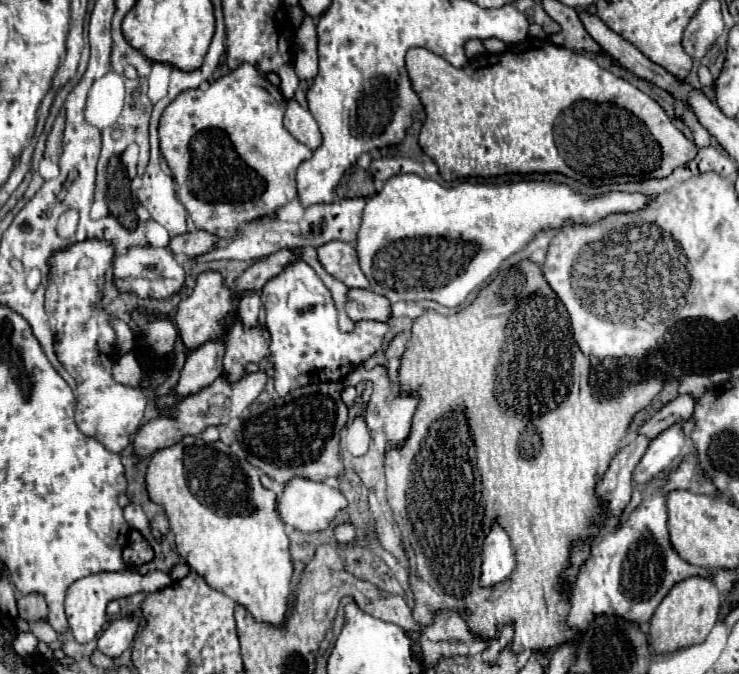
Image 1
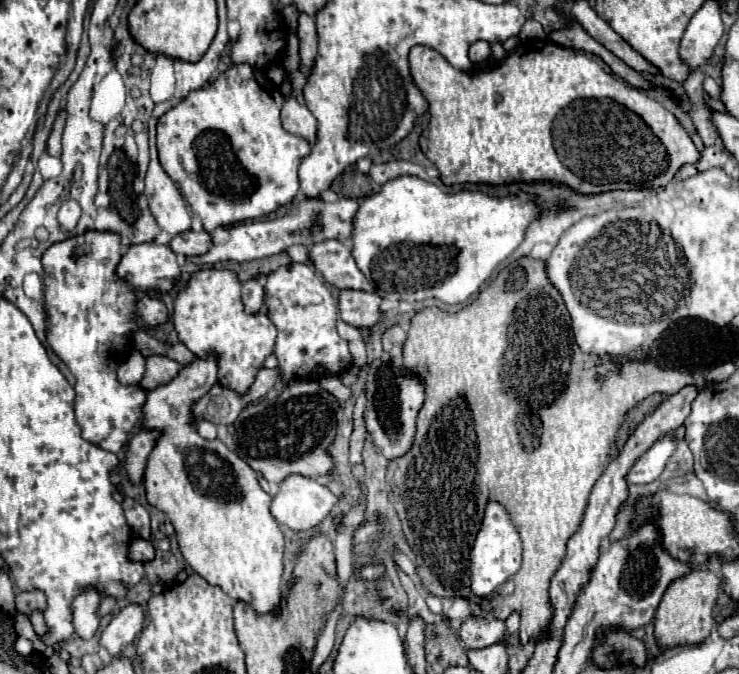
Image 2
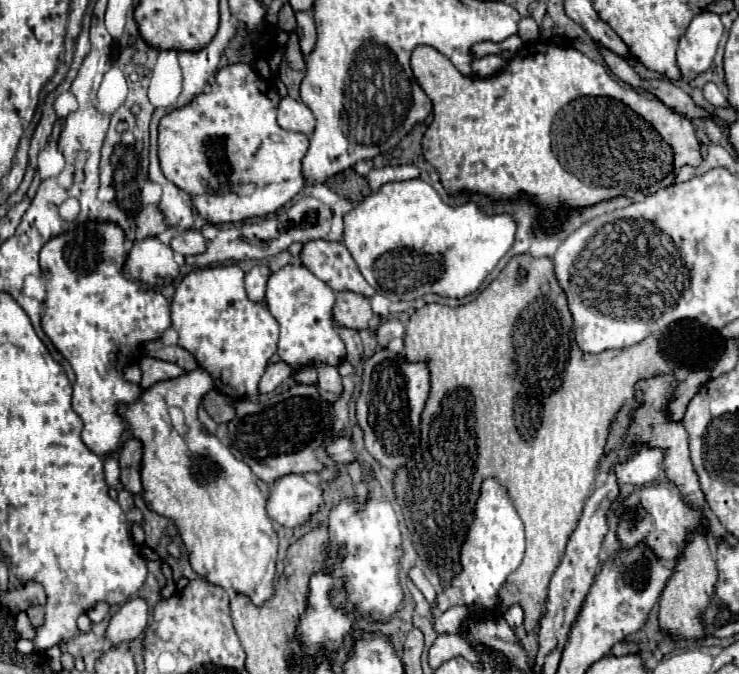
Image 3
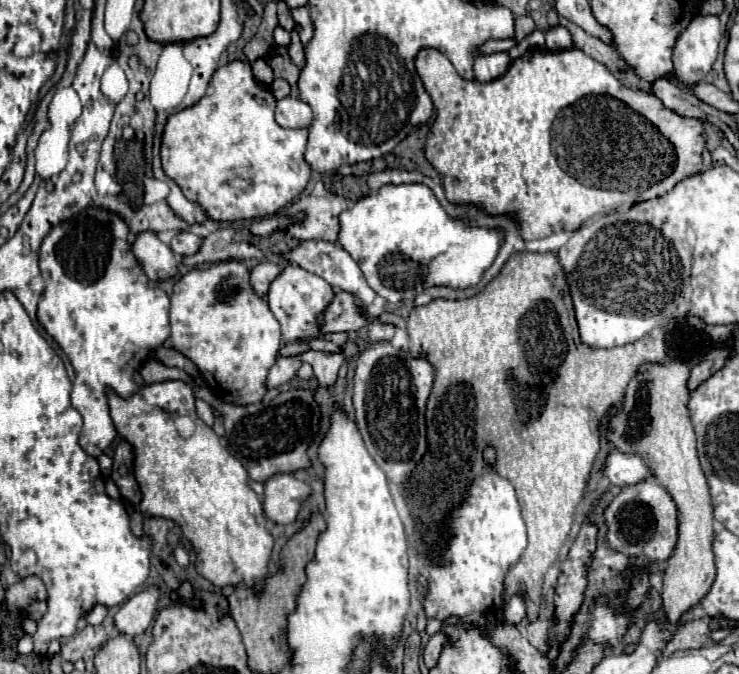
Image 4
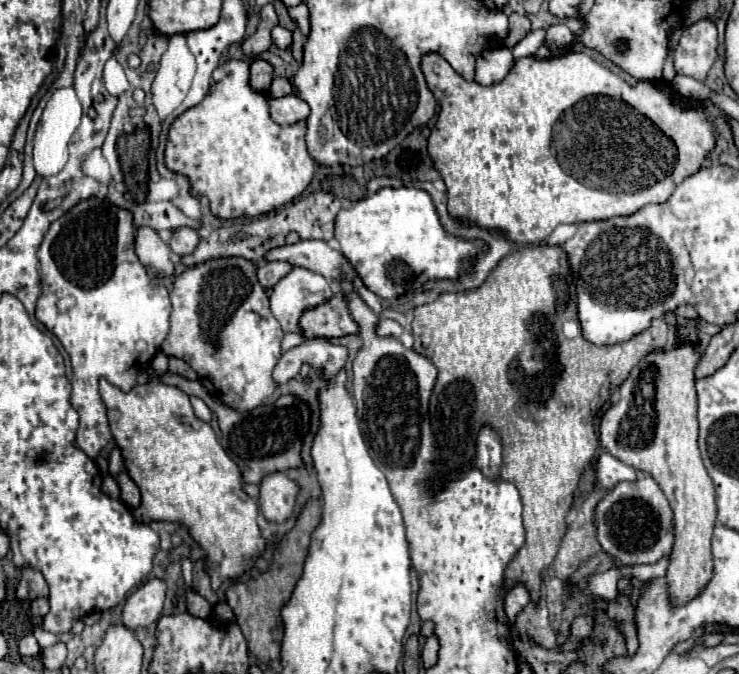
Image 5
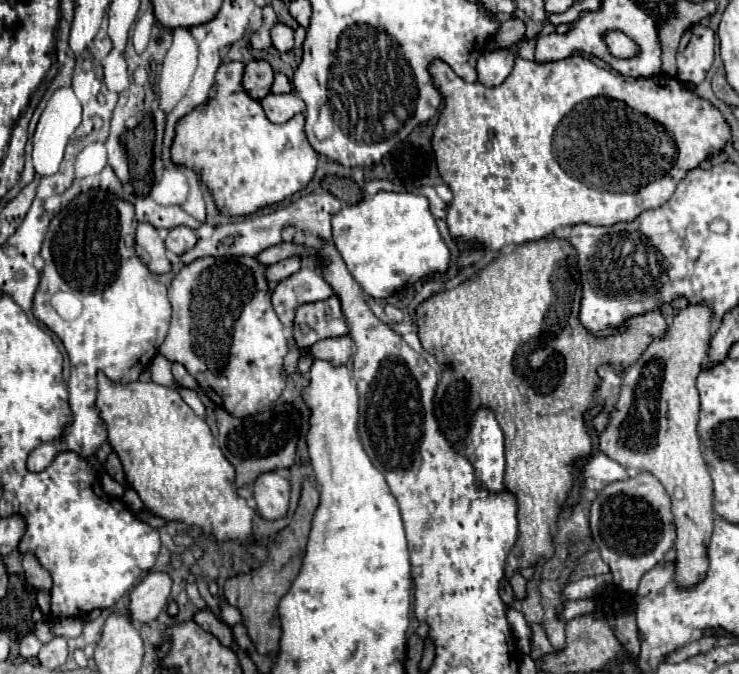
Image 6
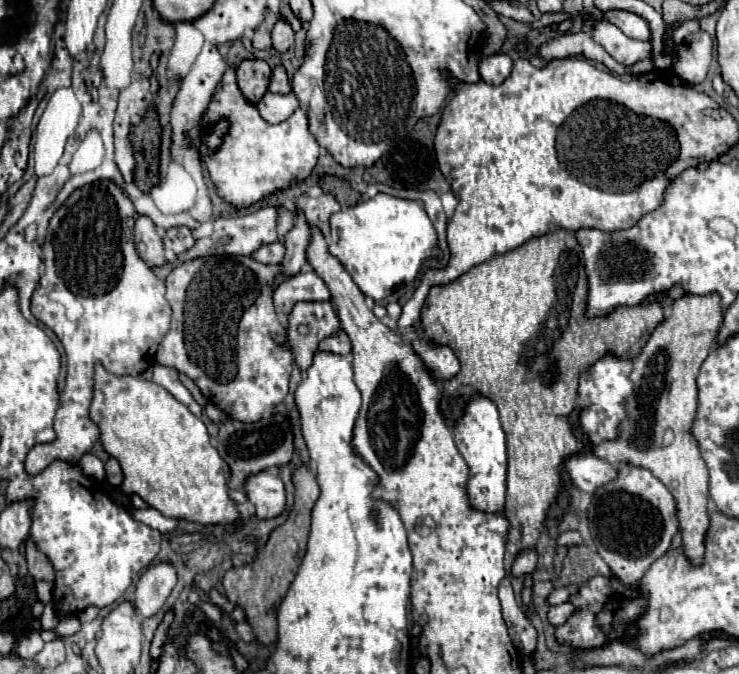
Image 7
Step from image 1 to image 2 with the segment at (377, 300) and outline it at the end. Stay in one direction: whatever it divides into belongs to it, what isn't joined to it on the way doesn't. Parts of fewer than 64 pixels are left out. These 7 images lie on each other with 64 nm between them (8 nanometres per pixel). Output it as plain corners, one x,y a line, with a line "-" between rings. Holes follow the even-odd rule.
342,290
338,298
340,320
356,328
372,328
382,316
378,304
380,304
380,298
372,292

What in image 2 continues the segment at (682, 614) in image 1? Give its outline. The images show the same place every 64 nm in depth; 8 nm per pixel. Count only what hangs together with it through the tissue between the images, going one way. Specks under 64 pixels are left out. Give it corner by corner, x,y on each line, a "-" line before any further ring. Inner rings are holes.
692,568
688,574
676,578
664,592
656,618
654,618
654,634
660,646
682,646
682,644
702,644
712,630
714,618
712,610
720,592
718,576
708,568

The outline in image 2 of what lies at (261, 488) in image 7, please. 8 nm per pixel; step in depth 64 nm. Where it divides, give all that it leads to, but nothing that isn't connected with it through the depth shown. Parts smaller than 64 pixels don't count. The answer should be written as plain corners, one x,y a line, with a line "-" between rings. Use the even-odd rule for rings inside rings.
290,474
280,482
270,512
278,524
292,530
310,530
330,514
336,500
338,498
326,486
312,478

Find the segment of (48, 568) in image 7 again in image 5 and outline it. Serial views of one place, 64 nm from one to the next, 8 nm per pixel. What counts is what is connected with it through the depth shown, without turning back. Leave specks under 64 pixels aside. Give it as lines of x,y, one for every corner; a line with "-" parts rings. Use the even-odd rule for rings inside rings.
24,566
16,596
18,598
30,598
30,600
34,600
38,596
48,596
48,584
46,584
44,576
38,570

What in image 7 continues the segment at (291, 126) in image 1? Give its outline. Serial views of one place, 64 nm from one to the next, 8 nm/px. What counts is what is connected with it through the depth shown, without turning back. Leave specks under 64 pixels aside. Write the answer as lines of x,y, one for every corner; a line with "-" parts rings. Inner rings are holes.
266,92
262,96
262,100
256,104
260,116
270,124
284,122
298,106
300,106
300,102
294,94
282,96
282,94
272,94
272,92

